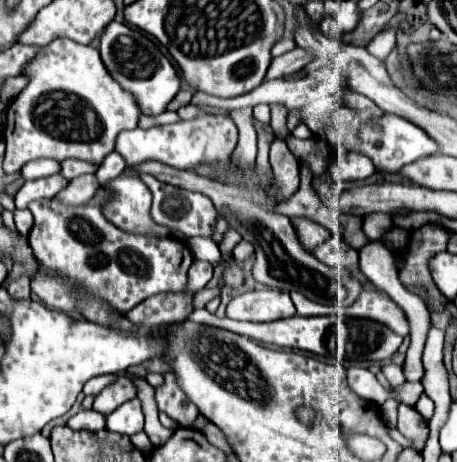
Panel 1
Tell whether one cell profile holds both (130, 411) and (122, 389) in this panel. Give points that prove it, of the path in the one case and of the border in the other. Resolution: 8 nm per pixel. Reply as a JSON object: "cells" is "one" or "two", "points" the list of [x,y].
{"cells":"two","points":[[105,415],[110,414],[111,412],[113,412],[113,410],[119,408],[121,404],[124,404],[129,400],[134,400],[137,397]]}

